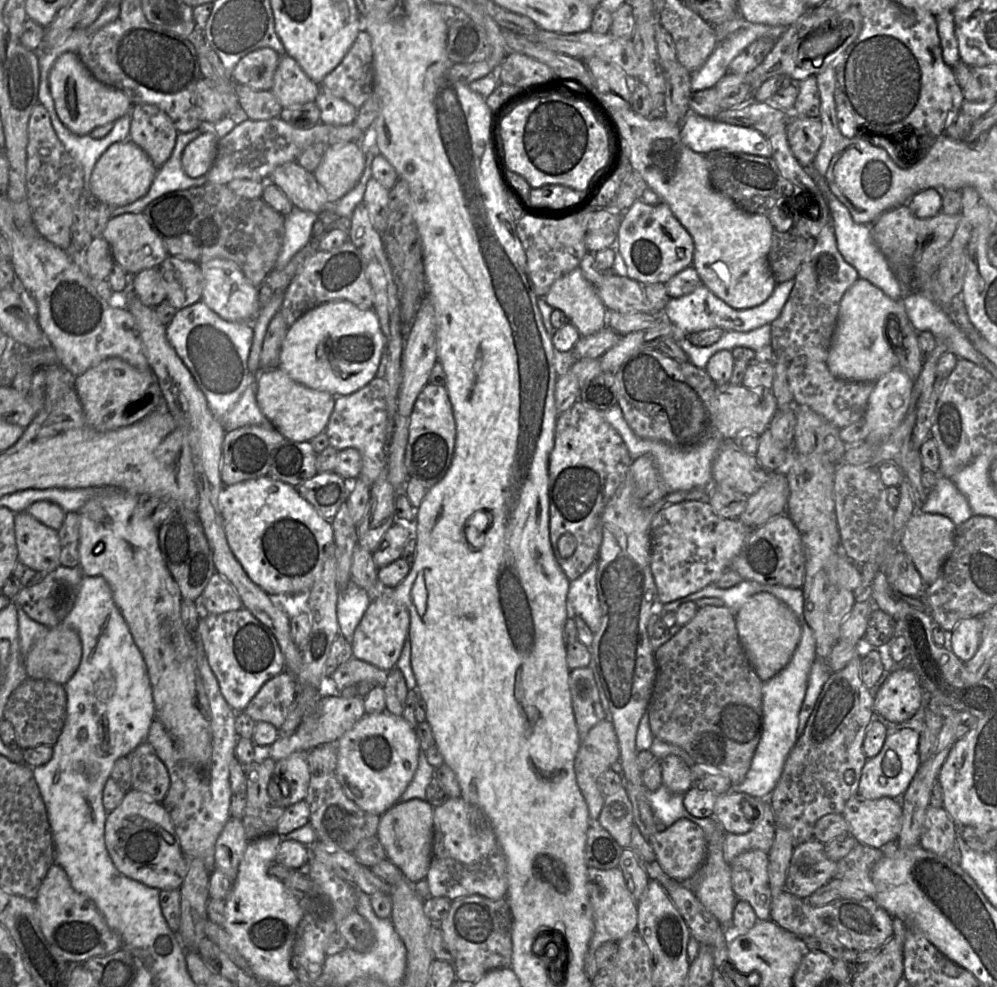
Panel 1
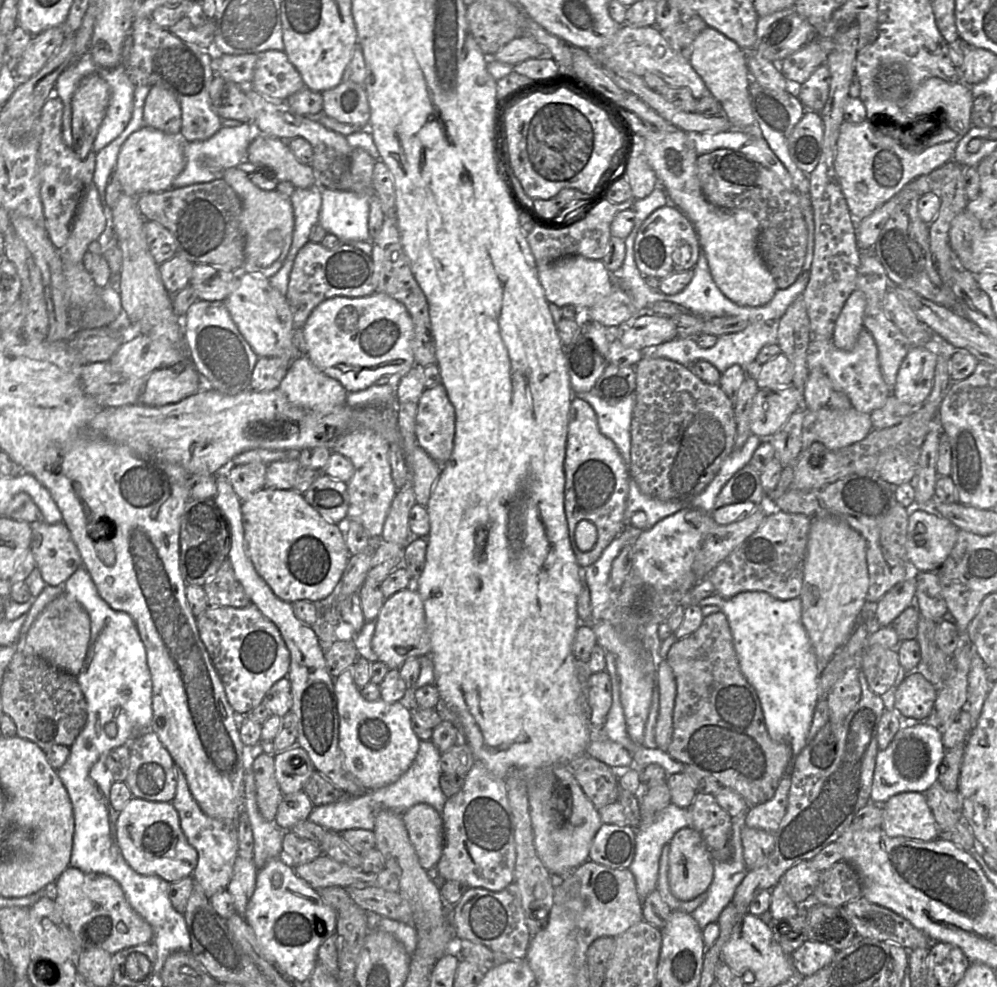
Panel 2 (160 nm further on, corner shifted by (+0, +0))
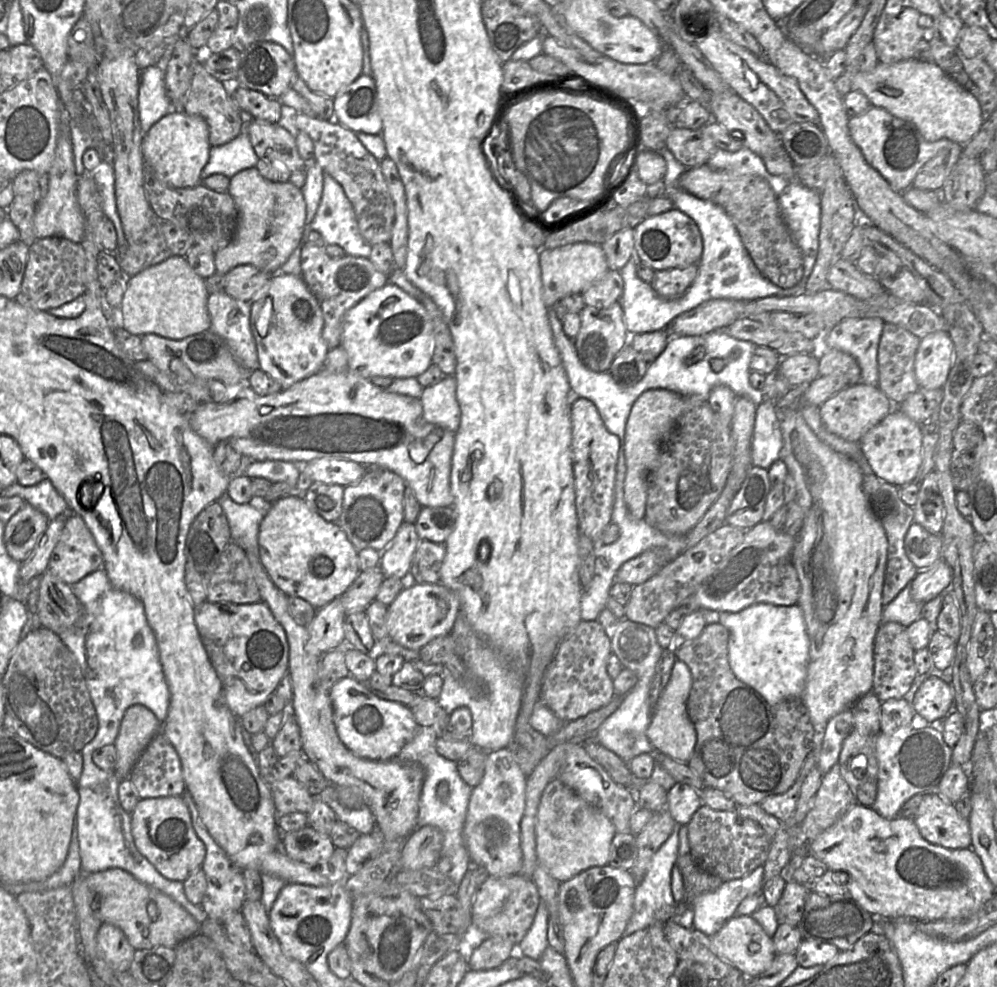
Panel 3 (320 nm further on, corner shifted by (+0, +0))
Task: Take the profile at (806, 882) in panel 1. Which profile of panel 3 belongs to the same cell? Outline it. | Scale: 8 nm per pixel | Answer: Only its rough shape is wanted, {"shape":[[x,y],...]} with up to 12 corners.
{"shape":[[788,880],[774,907],[778,924],[798,926],[811,886]]}

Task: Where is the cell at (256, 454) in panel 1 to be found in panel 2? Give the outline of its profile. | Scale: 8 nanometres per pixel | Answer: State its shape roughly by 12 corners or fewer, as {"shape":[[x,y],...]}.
{"shape":[[260,462],[227,468],[241,501],[264,488],[267,466]]}

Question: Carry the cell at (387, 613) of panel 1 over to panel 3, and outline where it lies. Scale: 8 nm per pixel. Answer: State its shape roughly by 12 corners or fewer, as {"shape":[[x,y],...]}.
{"shape":[[409,582],[388,606],[388,637],[418,651],[450,634],[459,596]]}

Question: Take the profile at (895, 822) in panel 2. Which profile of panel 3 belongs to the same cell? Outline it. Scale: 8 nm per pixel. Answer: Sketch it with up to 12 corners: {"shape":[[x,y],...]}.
{"shape":[[936,792],[914,816],[922,837],[949,849],[971,848],[968,819]]}

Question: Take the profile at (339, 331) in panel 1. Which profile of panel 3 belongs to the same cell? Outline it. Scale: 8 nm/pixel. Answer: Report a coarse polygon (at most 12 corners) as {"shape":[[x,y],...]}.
{"shape":[[388,282],[345,313],[340,346],[364,378],[418,377],[433,323]]}

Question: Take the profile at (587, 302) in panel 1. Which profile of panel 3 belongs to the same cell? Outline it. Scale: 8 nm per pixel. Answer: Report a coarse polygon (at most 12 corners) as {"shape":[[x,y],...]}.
{"shape":[[602,245],[539,251],[549,309],[609,270]]}

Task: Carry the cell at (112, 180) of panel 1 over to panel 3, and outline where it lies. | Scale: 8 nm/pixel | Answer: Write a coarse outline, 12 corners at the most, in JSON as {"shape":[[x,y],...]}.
{"shape":[[172,110],[143,137],[145,165],[191,188],[209,160],[206,121]]}

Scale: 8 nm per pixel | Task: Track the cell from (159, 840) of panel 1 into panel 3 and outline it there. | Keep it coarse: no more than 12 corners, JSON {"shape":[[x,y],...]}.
{"shape":[[182,796],[140,799],[137,850],[166,879],[199,869],[205,845]]}

